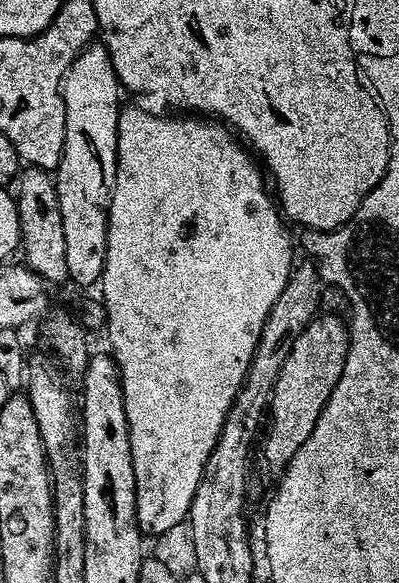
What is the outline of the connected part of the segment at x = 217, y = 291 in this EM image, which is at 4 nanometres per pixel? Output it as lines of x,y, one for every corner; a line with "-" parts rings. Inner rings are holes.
137,104
127,107
126,110
124,107
117,115
117,164
111,178
108,207
107,252
99,287
101,286
101,298
105,301
103,311
107,327
109,326
109,346
113,349
114,360
117,361
115,370
119,375
122,402
129,425
131,486
135,491
137,524
146,535
158,536
188,519
196,489
199,488
200,478
203,476
204,465
207,464
209,453
216,446
228,410
248,375
261,330
294,271
293,242
289,239
289,230
285,227
284,220
281,219
282,211
267,185
266,175
255,161
254,155
234,137
228,126
205,116
162,116
150,114

